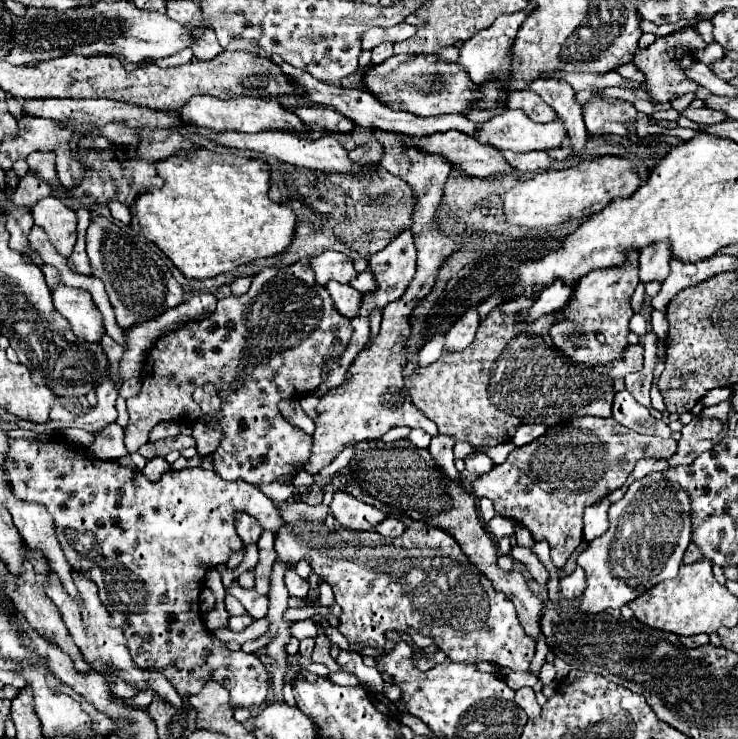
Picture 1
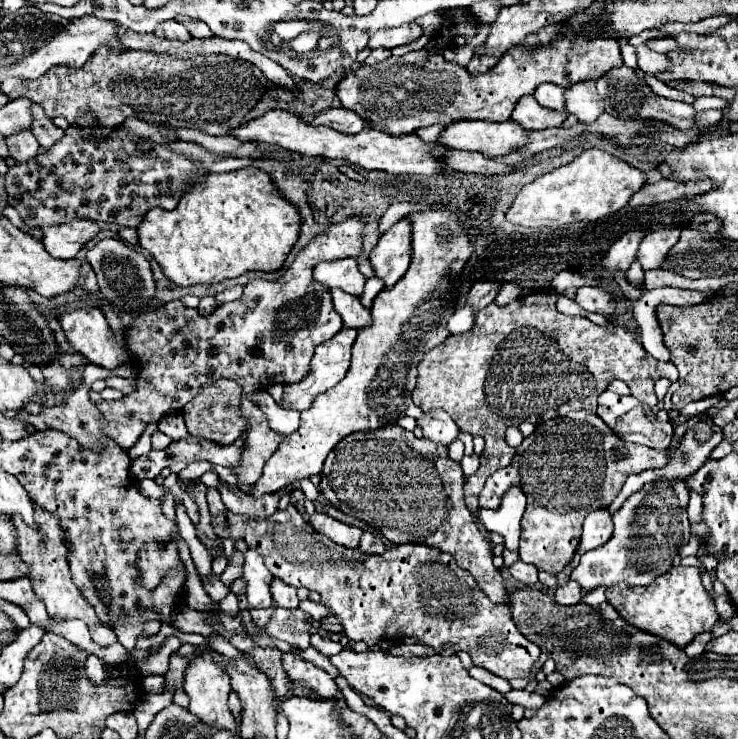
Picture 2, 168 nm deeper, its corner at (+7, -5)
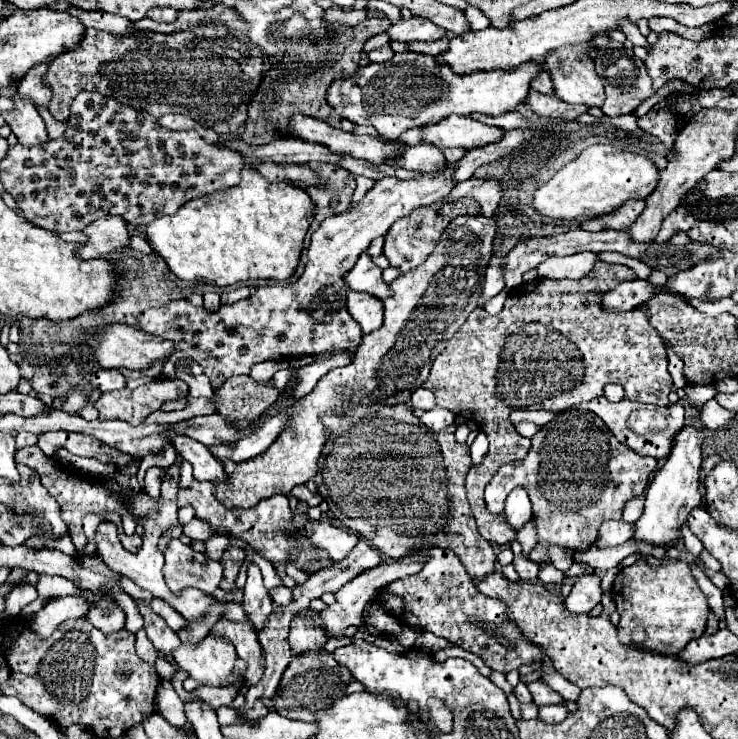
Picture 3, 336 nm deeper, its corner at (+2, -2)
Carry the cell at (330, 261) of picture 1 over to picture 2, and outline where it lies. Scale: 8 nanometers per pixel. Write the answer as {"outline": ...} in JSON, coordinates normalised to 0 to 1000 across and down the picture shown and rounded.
{"outline":[[[480,349],[434,355],[425,363],[425,379],[442,390],[461,390],[480,401],[491,398],[496,382],[496,376],[485,368],[485,357]]]}

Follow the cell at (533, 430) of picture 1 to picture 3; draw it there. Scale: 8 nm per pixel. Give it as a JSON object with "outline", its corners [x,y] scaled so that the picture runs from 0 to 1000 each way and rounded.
{"outline":[[[703,570],[703,572],[695,572],[695,575],[698,575],[701,586],[709,589],[709,591],[722,591],[722,589],[733,581],[730,575],[725,575],[725,572],[720,572],[720,570]]]}

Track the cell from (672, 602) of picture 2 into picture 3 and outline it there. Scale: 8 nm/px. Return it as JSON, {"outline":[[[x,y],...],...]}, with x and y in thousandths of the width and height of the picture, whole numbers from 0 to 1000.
{"outline":[[[866,756],[833,781],[833,800],[828,797],[828,808],[841,832],[836,854],[844,873],[893,886],[917,886],[936,865],[955,857],[961,819],[928,759],[885,767]]]}

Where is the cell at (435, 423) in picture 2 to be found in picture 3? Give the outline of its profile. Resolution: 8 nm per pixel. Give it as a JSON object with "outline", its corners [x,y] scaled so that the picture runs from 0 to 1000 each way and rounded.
{"outline":[[[565,524],[560,529],[560,535],[557,535],[557,548],[581,556],[581,553],[589,551],[589,535],[581,526],[576,526],[576,524]]]}

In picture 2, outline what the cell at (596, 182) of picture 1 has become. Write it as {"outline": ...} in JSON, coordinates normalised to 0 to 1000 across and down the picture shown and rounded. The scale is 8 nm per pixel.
{"outline":[[[799,200],[791,203],[778,219],[759,225],[737,238],[729,238],[724,246],[713,249],[688,281],[686,298],[715,309],[753,309],[783,298],[805,300],[848,279],[851,271],[873,252],[873,246],[875,235],[864,227],[851,225],[848,219],[818,203]]]}

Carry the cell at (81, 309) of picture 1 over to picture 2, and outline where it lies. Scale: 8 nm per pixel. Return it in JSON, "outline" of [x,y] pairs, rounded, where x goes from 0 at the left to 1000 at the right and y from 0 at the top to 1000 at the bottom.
{"outline":[[[127,414],[98,417],[92,422],[84,422],[79,428],[79,436],[81,436],[81,441],[84,441],[87,452],[89,452],[89,460],[100,468],[100,474],[114,479],[125,493],[141,495],[146,501],[152,501],[160,493],[165,493],[165,487],[171,482],[171,471],[165,468],[165,457],[152,455],[152,449],[146,444],[146,436],[144,436],[141,425],[133,417],[127,417]]]}

